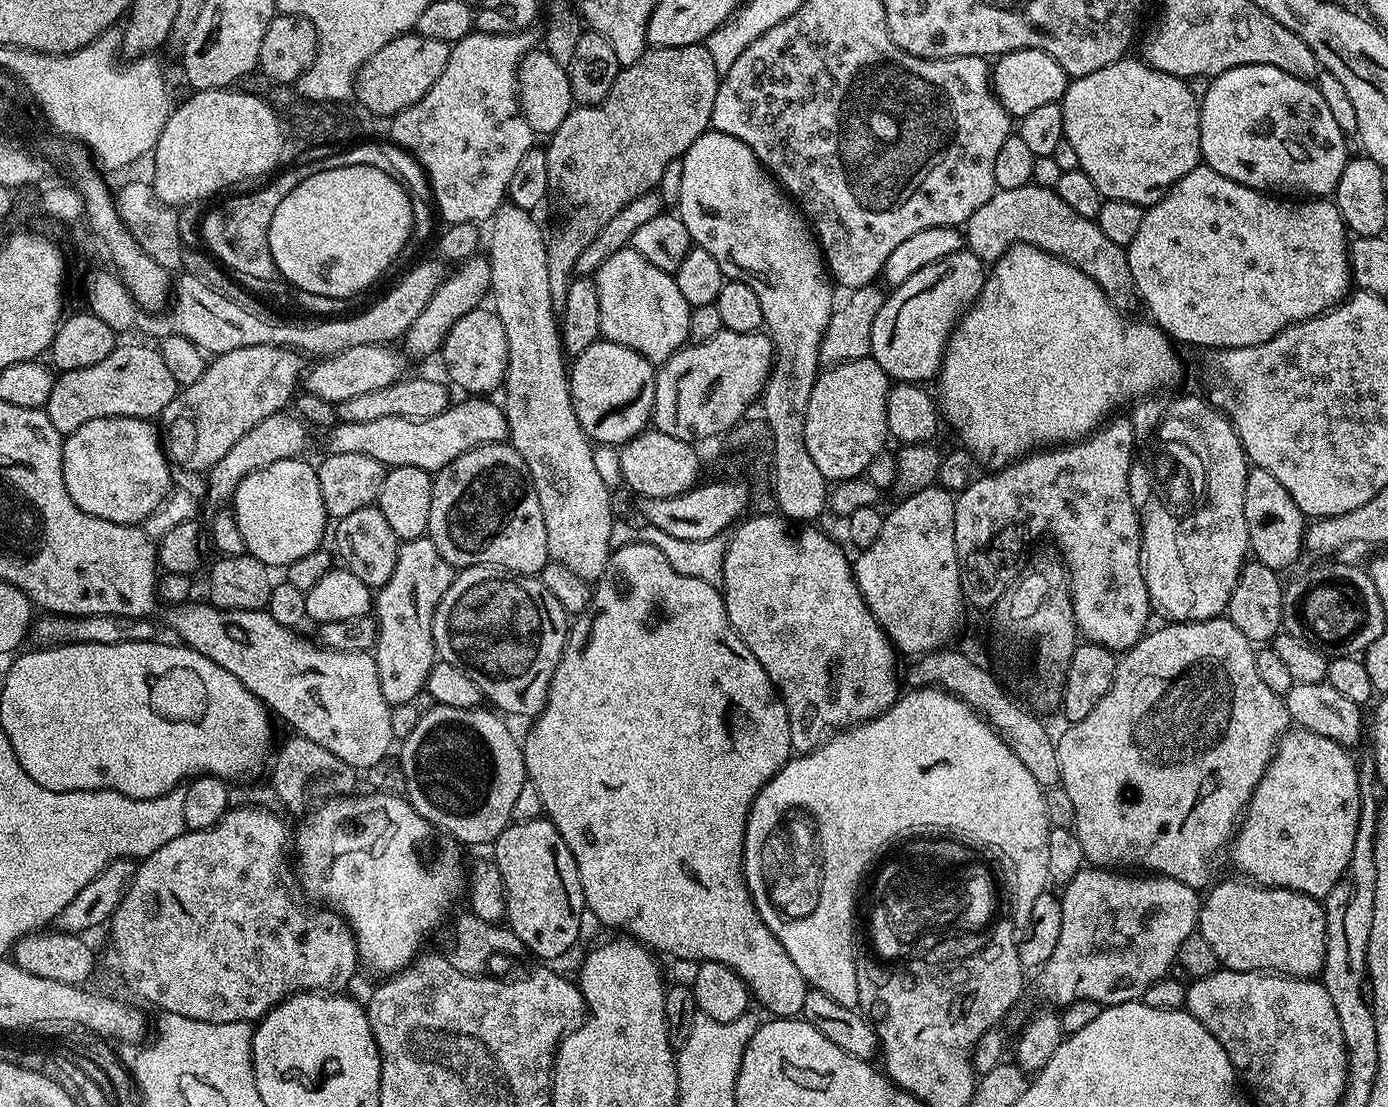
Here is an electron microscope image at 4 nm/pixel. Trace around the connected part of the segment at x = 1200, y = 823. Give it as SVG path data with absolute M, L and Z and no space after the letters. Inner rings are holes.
M1227 618L1189 620L1168 622L1165 625L1165 628L1153 627L1147 634L1141 636L1133 648L1127 649L1119 657L1114 682L1110 690L1106 690L1098 706L1094 706L1094 710L1090 710L1090 714L1086 714L1082 722L1068 724L1065 732L1058 736L1056 749L1060 784L1066 790L1066 794L1070 794L1070 803L1074 806L1076 819L1074 831L1078 842L1082 842L1084 859L1091 867L1139 870L1144 874L1169 876L1186 886L1204 890L1217 879L1216 871L1223 866L1224 856L1226 860L1226 853L1233 843L1238 825L1245 815L1248 803L1252 800L1254 790L1266 774L1280 737L1289 731L1290 717L1281 693L1270 690L1270 686L1266 686L1266 682L1262 682L1258 674L1257 649L1252 641L1246 638L1246 634L1242 634L1242 630L1234 626L1232 620Z

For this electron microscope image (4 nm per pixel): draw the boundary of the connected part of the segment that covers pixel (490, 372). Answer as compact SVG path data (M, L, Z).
M481 306L470 314L458 318L454 326L450 326L450 334L446 334L442 357L444 368L448 371L447 379L453 385L465 388L468 394L492 394L504 382L508 372L508 347L506 346L506 330L497 318L495 311Z

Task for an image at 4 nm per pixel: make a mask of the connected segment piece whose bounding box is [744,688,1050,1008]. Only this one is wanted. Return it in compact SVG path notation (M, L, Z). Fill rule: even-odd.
M918 688L905 691L882 715L874 717L873 720L863 720L861 724L854 724L829 736L813 752L793 755L780 767L778 774L774 774L774 778L770 778L766 786L762 786L758 798L754 798L746 822L744 877L762 922L766 922L766 926L770 926L770 934L774 934L778 942L782 942L782 950L790 954L790 962L794 962L794 966L802 970L804 979L809 985L822 990L842 1006L856 1008L858 1005L857 949L852 948L852 915L857 915L858 912L860 881L864 879L869 864L879 857L876 855L880 851L883 853L889 847L887 844L892 839L895 841L903 837L907 833L904 832L907 828L949 828L952 832L965 832L966 835L973 836L980 844L989 844L990 847L997 848L1012 863L1011 883L1014 885L1010 892L1012 922L1017 929L1023 930L1030 922L1030 909L1034 906L1034 898L1038 898L1038 894L1049 891L1050 888L1046 846L1049 827L1045 789L1041 788L1038 782L1034 782L1034 777L1031 776L1030 770L1026 770L1026 766L1022 766L1018 754L1014 754L1014 750L1010 750L1006 742L1002 742L1000 735L988 725L987 720L979 712L975 712L965 700L951 696L943 688Z

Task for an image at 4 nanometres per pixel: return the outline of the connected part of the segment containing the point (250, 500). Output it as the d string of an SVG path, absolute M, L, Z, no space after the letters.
M307 459L283 460L274 462L262 470L254 470L236 487L236 492L230 501L231 511L236 514L238 530L242 530L242 542L247 555L258 558L269 566L286 566L290 562L298 562L305 554L310 554L315 548L321 547L324 541L324 527L329 527L330 517L322 502L322 490L318 486L318 474L313 465L307 464Z

